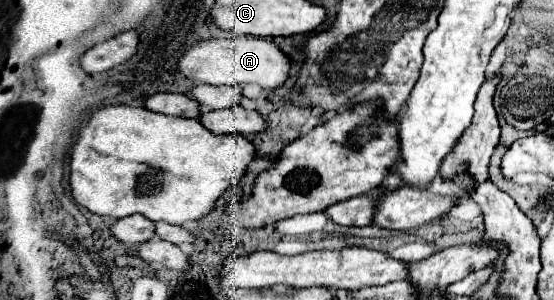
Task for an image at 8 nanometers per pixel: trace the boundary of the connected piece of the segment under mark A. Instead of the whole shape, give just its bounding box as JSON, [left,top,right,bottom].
[179,37,291,89]

